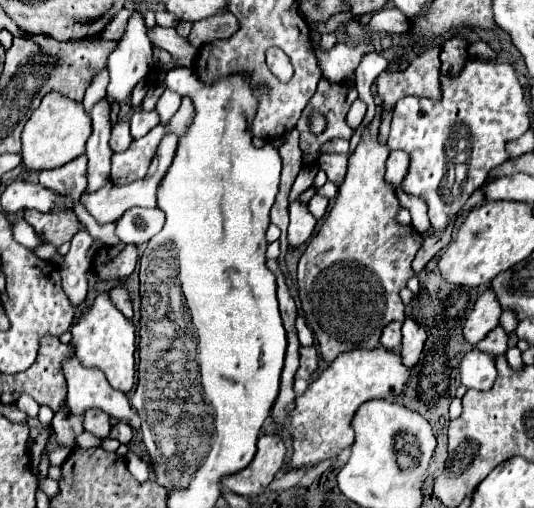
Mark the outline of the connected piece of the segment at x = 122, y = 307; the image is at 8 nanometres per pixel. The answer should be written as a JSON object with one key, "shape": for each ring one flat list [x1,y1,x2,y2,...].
{"shape":[[122,284,116,286,114,290,110,290,110,300,112,300,112,304,114,304,126,318,132,318,132,304,130,304,128,292,126,292,126,288,124,288]]}

